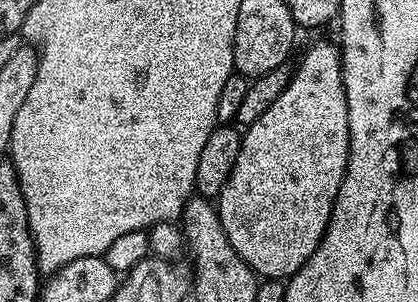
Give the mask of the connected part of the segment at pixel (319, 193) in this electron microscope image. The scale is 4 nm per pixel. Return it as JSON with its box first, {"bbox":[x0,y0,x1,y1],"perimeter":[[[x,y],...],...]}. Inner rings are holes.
{"bbox":[218,41,350,280],"perimeter":[[[335,41],[316,42],[301,56],[300,63],[295,63],[286,92],[243,131],[234,172],[230,172],[230,180],[226,180],[226,188],[222,188],[218,199],[218,217],[234,252],[238,252],[261,279],[287,280],[314,256],[330,224],[338,188],[342,188],[349,148],[350,116],[346,108],[340,47]]]}

